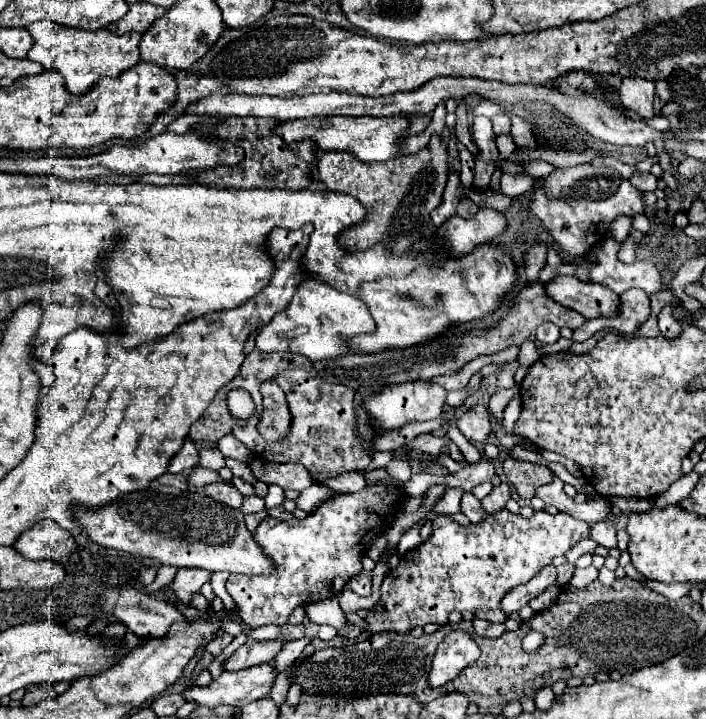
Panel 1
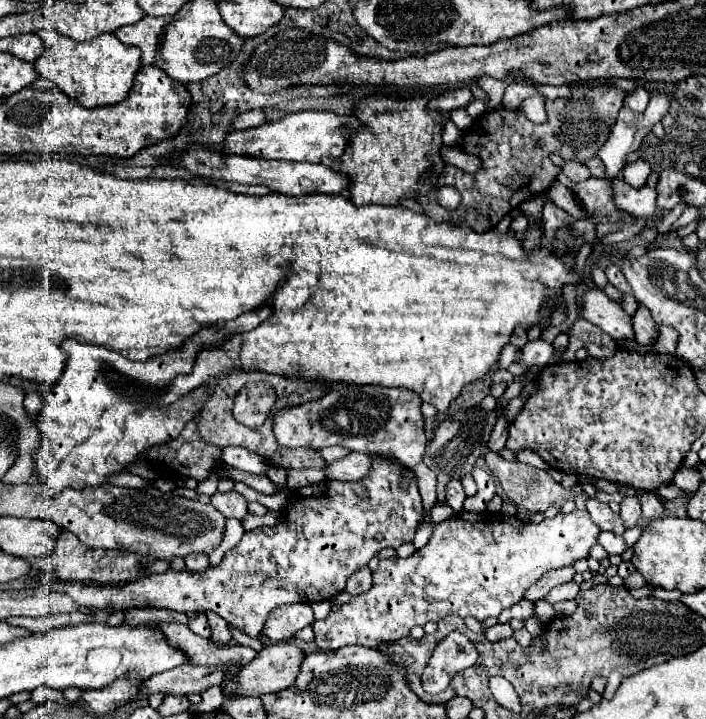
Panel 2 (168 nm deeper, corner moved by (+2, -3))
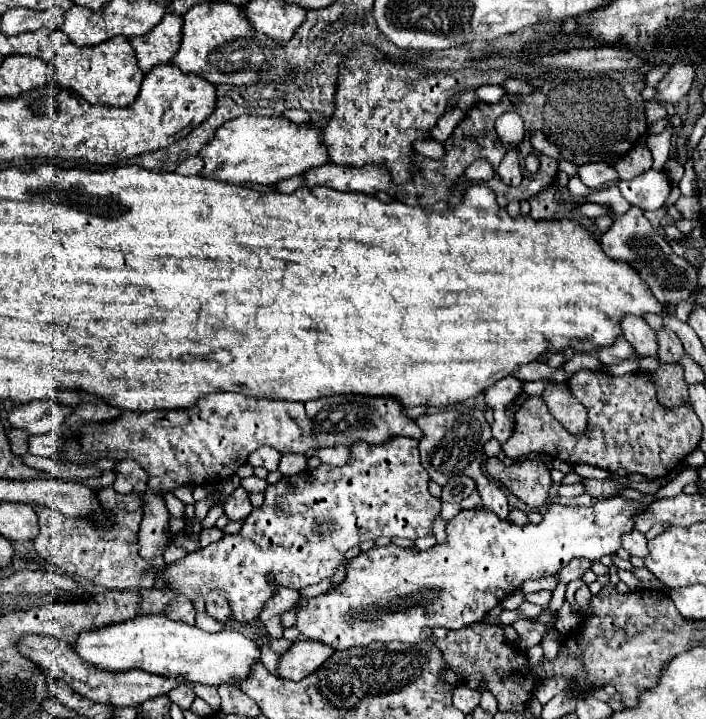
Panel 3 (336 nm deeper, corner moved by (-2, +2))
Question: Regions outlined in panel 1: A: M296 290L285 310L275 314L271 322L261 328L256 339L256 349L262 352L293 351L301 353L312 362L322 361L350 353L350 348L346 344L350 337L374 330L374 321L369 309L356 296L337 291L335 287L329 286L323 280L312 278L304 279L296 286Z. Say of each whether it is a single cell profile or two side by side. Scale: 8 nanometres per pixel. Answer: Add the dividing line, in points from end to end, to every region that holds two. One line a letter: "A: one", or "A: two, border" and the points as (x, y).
A: one

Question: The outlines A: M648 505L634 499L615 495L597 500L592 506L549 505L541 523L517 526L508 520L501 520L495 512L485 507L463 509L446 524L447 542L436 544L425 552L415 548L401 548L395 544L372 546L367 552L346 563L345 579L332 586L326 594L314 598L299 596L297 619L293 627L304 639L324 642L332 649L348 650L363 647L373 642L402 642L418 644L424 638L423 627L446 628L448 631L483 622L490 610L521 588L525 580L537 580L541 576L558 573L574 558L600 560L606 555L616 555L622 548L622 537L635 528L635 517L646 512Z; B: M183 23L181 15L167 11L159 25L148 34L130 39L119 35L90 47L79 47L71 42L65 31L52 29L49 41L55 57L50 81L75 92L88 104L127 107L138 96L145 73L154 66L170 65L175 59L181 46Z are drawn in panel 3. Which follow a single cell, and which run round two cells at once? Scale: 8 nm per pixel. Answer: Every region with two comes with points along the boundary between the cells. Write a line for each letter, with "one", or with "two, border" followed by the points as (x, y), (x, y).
A: one
B: two, border (130, 39), (130, 45), (134, 51), (137, 65), (144, 73)

